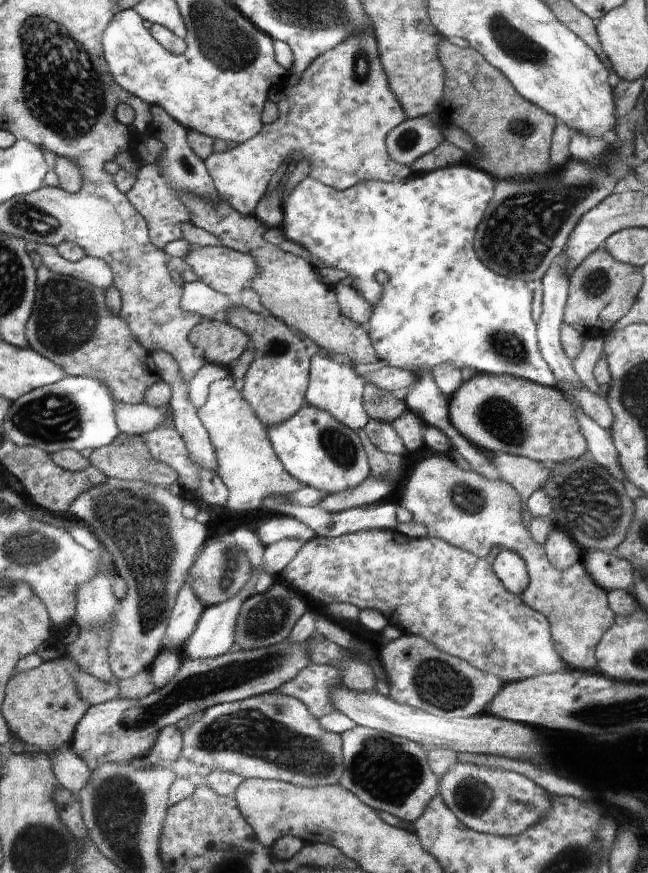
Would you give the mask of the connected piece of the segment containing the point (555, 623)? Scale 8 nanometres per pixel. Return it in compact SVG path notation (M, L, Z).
M434 454L434 456L420 460L418 464L407 471L402 487L404 488L404 496L400 504L412 514L413 520L426 527L428 537L442 538L452 546L481 559L489 558L490 549L493 546L520 554L520 558L526 562L529 574L529 584L521 596L524 604L528 604L532 610L536 610L548 618L552 644L556 648L556 654L566 662L568 670L595 671L597 666L596 647L604 633L616 620L615 612L609 608L607 592L600 586L593 584L591 576L586 572L581 561L568 566L566 570L554 568L550 564L544 550L544 544L536 544L532 540L532 536L529 535L524 505L520 502L520 496L511 484L484 478L476 471L463 469L446 455Z

